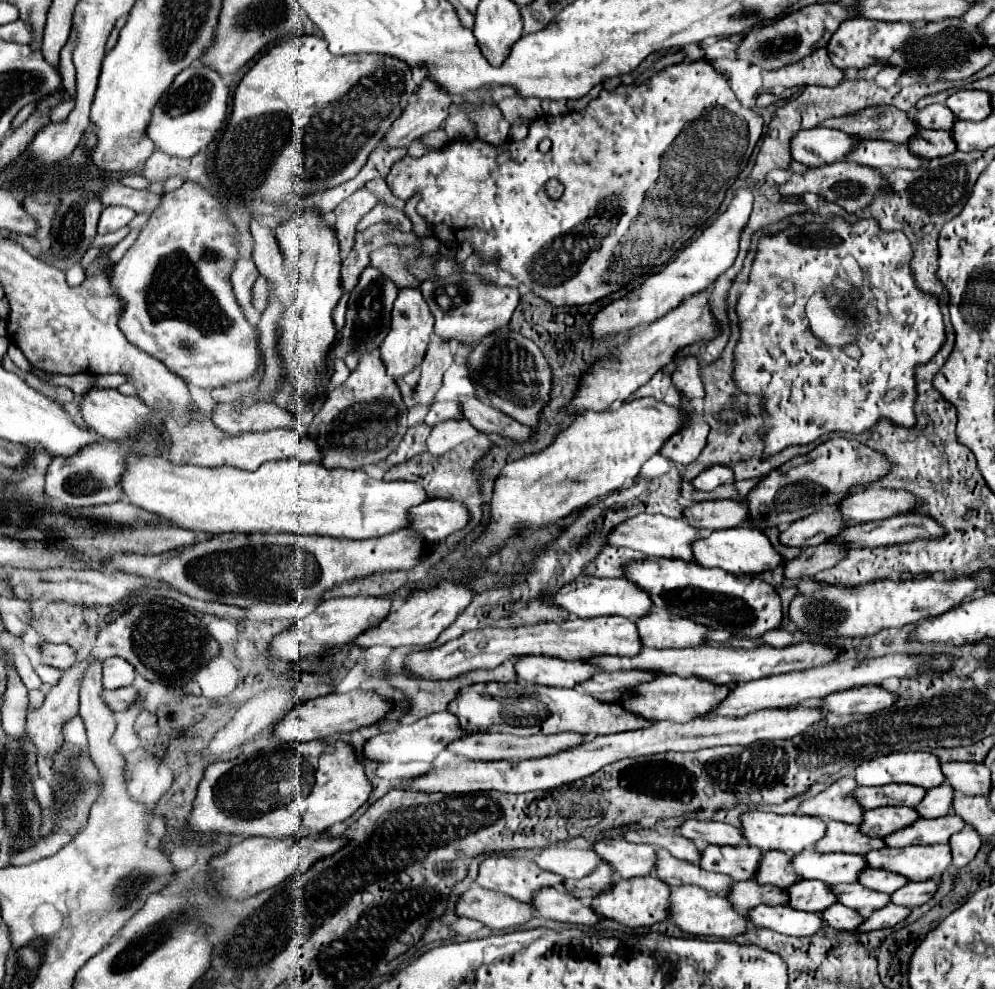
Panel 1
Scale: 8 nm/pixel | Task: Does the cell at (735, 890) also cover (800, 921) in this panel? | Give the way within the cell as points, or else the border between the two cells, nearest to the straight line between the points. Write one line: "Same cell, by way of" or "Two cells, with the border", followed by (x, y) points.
Two cells, with the border (747, 916), (747, 914), (752, 909), (754, 909), (754, 907), (759, 907), (762, 905), (787, 906)

